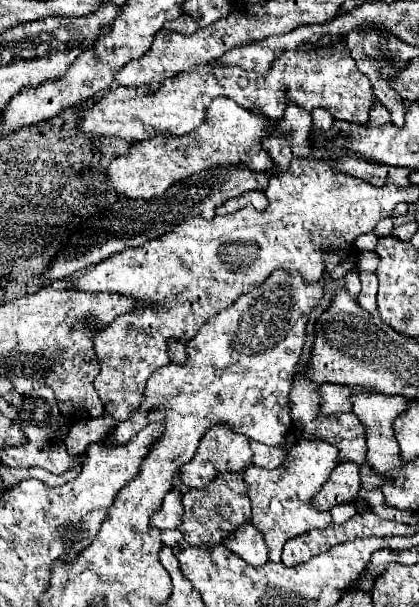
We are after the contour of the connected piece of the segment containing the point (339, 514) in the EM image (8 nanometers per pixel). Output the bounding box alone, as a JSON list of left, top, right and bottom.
[330,504,355,523]

